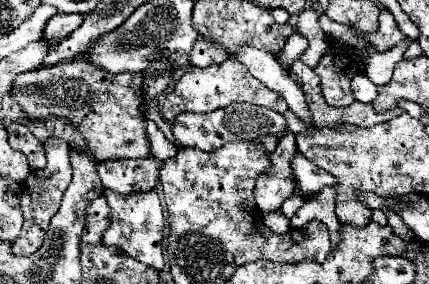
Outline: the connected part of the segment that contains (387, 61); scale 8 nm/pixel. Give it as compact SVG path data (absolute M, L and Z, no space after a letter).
M406 40L406 42L402 42L402 44L396 44L396 46L390 48L388 52L372 54L372 56L368 58L368 62L366 62L366 70L364 70L366 76L368 76L374 84L378 84L378 86L386 84L386 76L388 76L388 78L392 76L394 64L396 64L398 60L402 60L404 50L408 48L408 44L410 44L410 40Z

